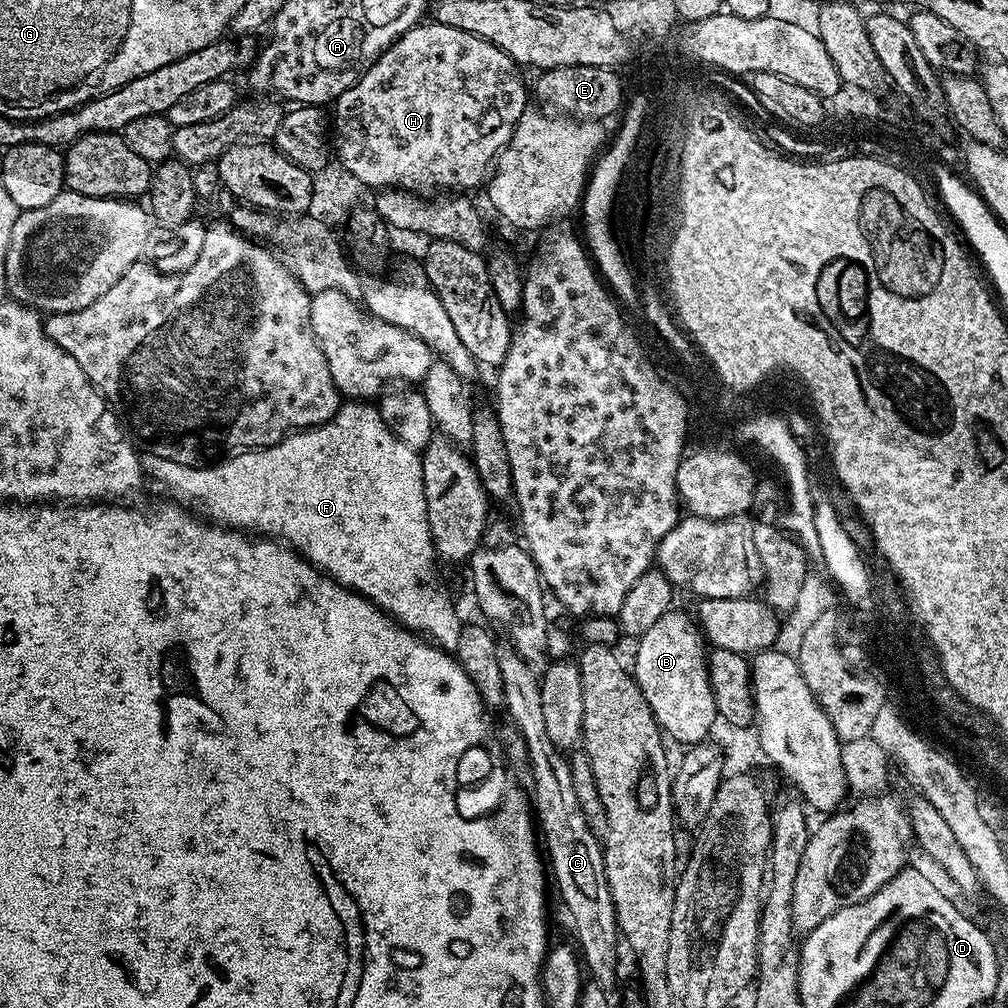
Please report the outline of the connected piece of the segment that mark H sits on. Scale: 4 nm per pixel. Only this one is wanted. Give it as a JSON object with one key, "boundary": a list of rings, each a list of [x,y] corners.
{"boundary":[[[421,22],[412,28],[405,36],[399,36],[378,59],[371,61],[363,74],[350,90],[346,90],[335,100],[334,109],[334,152],[346,170],[360,178],[372,190],[418,188],[452,188],[448,190],[470,190],[485,183],[490,169],[499,153],[506,147],[515,124],[529,103],[524,93],[524,80],[520,77],[521,69],[516,61],[511,60],[498,46],[486,42],[480,36],[470,34],[466,30],[458,30],[454,26],[446,26],[435,22]]]}

